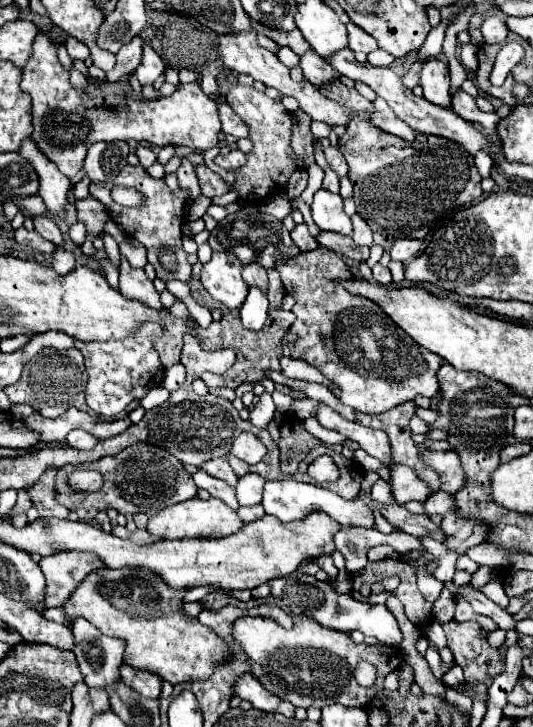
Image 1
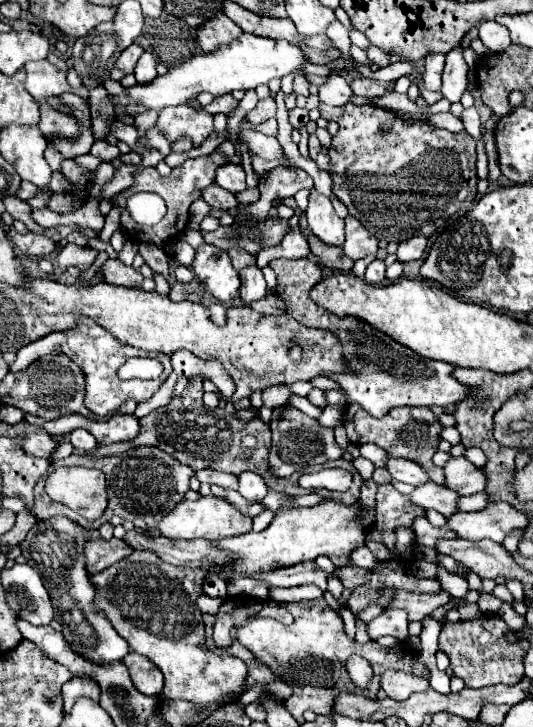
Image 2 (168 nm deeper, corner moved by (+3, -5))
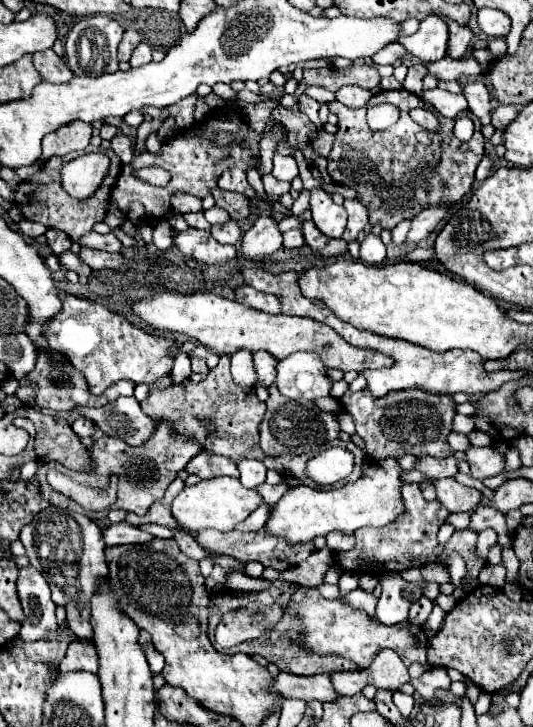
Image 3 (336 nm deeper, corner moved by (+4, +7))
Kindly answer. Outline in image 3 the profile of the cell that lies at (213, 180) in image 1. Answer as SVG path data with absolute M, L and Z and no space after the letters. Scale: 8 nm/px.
M215 188L213 190L213 198L215 198L215 204L225 208L229 212L229 216L235 218L235 220L245 220L251 214L251 202L243 194L225 192L225 190Z

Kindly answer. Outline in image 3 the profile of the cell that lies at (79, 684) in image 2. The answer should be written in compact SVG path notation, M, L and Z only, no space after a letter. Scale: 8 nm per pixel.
M75 640L69 644L65 658L59 662L59 672L73 672L73 670L87 670L97 672L97 650L91 648L91 640Z

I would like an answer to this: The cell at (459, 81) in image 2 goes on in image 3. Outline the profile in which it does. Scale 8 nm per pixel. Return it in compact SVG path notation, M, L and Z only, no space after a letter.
M447 20L447 26L449 26L449 52L451 52L451 58L459 60L467 52L469 42L473 38L473 32L467 26L455 24L453 20Z

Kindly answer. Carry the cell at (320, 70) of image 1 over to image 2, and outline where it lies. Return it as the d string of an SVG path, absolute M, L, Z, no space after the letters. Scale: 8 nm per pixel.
M330 74L324 78L324 84L318 88L318 96L324 104L344 106L346 102L350 102L352 90L350 90L346 78L342 78L340 74Z

